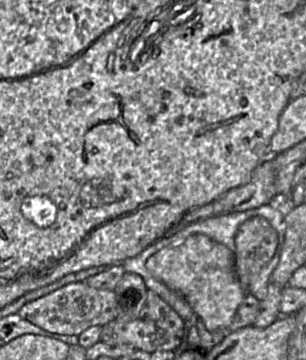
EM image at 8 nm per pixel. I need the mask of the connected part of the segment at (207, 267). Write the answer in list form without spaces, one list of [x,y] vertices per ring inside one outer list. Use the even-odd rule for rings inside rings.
[[[194,234],[180,245],[165,247],[150,256],[145,268],[153,278],[179,293],[202,326],[229,331],[237,309],[246,296],[235,272],[235,253],[207,235]]]

